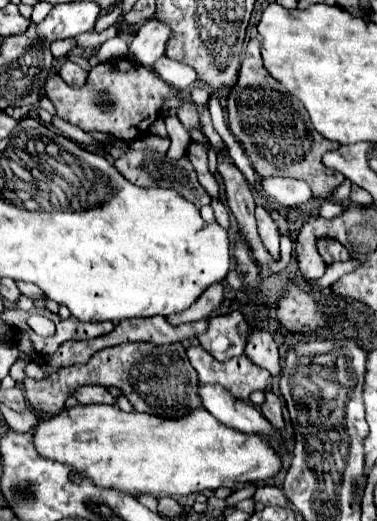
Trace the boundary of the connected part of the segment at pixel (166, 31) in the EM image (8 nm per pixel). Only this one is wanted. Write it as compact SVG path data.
M157 18L147 20L135 34L129 46L129 58L137 64L153 66L161 56L165 56L167 42L171 38L171 28Z

